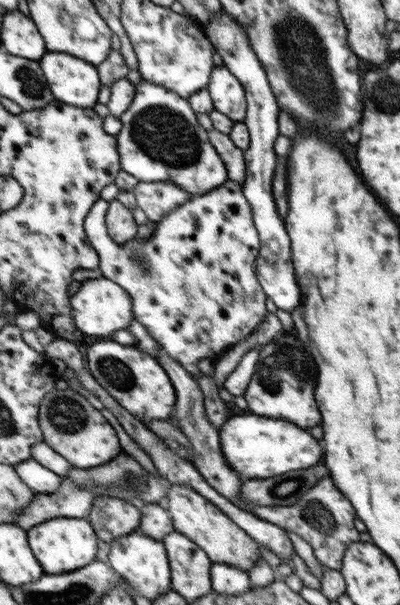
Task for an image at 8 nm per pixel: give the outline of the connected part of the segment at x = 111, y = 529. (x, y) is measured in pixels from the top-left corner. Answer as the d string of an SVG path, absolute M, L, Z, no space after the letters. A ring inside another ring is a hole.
M97 496L92 500L87 519L93 526L96 536L111 544L118 537L138 531L141 516L137 503Z

